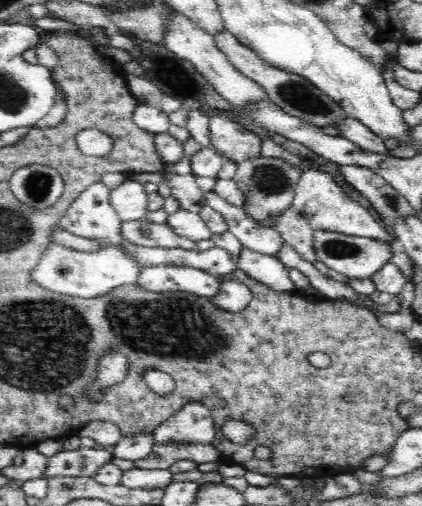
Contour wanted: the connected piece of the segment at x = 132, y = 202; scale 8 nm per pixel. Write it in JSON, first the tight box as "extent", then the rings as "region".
{"extent":[110,179,149,222],"region":[[[126,179],[110,190],[110,203],[121,222],[146,219],[149,212],[146,190],[136,180]]]}

